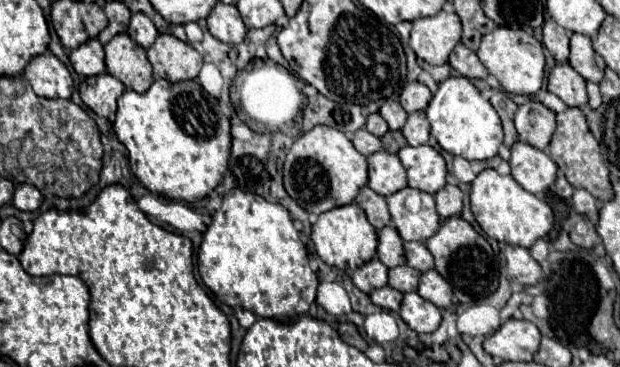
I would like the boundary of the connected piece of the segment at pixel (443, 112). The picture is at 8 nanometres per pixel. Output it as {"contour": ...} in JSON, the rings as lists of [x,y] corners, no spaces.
{"contour":[[[451,76],[439,84],[437,94],[433,96],[433,100],[427,106],[427,118],[431,124],[431,136],[435,136],[439,146],[453,156],[463,156],[465,160],[489,160],[489,158],[497,156],[499,146],[503,144],[503,128],[501,128],[497,110],[491,106],[489,100],[485,100],[481,96],[481,92],[465,76]]]}

